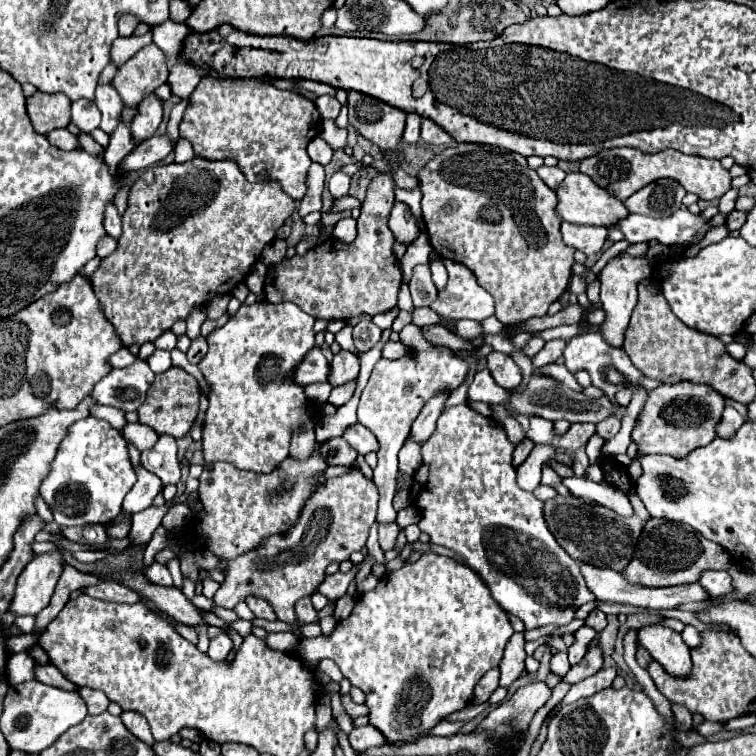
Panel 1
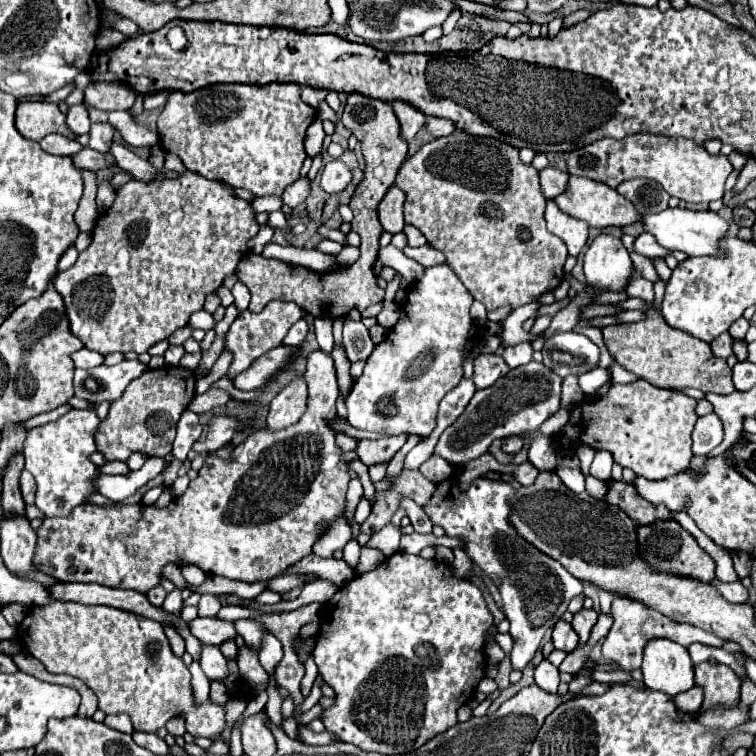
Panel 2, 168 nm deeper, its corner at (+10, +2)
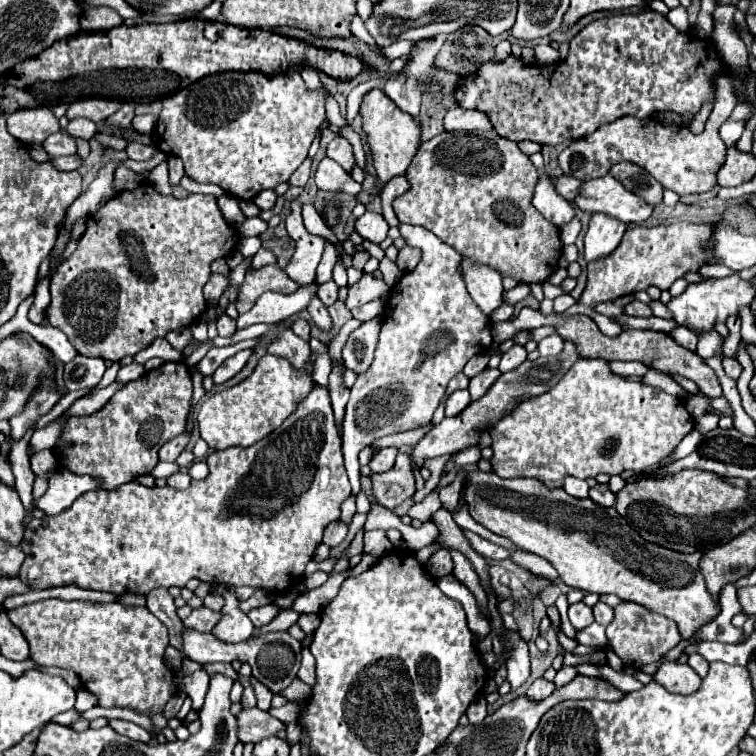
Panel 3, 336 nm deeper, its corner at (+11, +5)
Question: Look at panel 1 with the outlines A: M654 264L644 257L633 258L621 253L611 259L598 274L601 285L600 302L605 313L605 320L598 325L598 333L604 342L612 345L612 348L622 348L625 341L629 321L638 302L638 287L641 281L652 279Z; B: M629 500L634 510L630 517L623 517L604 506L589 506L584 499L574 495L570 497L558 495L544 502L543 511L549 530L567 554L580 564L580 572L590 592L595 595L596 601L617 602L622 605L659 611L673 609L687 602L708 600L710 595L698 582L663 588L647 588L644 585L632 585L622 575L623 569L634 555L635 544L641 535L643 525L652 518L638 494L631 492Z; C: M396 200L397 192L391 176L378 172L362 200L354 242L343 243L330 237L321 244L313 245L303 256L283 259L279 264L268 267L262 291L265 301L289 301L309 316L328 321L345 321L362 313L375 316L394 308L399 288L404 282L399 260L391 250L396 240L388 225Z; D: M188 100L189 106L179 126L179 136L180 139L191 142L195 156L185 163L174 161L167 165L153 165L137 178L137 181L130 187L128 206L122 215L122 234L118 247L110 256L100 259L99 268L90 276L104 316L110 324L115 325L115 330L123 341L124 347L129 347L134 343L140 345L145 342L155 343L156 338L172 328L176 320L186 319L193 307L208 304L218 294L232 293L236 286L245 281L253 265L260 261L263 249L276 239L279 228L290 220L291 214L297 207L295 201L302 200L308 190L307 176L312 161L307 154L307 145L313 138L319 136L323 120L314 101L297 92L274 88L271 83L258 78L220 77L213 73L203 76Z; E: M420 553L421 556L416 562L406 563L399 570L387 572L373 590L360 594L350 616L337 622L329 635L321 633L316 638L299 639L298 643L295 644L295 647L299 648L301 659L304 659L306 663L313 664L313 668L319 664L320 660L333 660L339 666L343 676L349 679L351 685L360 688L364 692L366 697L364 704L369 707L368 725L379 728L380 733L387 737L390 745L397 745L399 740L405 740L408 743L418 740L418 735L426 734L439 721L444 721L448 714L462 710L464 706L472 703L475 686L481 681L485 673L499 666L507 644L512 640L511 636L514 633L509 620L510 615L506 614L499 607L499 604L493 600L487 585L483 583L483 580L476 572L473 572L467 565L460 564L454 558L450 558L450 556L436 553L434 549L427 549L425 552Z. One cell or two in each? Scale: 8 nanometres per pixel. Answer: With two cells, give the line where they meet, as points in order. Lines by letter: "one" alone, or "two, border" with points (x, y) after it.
A: one
B: two, border (578, 561), (582, 560), (595, 566), (608, 566), (621, 573)
C: one
D: two, border (195, 156), (216, 160), (231, 159), (251, 181), (265, 173), (277, 180), (294, 201)
E: one

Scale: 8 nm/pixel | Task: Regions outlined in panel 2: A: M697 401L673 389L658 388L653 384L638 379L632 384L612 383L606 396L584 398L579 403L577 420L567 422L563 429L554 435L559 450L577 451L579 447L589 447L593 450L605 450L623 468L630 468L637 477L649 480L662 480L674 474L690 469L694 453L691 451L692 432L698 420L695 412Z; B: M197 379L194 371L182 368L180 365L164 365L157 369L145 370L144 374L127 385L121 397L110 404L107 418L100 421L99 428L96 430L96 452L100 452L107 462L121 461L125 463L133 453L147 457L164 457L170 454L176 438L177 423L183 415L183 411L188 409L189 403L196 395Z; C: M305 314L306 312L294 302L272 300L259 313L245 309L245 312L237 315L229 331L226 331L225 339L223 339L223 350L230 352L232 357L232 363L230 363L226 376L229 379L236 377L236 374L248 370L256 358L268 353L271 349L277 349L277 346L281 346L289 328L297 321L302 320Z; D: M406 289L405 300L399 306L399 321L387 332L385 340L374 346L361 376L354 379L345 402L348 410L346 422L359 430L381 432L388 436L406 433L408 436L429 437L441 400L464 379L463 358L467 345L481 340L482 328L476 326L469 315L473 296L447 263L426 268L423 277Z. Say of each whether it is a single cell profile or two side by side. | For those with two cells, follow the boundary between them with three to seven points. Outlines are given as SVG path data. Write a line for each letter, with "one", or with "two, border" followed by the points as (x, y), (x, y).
A: one
B: one
C: one
D: one

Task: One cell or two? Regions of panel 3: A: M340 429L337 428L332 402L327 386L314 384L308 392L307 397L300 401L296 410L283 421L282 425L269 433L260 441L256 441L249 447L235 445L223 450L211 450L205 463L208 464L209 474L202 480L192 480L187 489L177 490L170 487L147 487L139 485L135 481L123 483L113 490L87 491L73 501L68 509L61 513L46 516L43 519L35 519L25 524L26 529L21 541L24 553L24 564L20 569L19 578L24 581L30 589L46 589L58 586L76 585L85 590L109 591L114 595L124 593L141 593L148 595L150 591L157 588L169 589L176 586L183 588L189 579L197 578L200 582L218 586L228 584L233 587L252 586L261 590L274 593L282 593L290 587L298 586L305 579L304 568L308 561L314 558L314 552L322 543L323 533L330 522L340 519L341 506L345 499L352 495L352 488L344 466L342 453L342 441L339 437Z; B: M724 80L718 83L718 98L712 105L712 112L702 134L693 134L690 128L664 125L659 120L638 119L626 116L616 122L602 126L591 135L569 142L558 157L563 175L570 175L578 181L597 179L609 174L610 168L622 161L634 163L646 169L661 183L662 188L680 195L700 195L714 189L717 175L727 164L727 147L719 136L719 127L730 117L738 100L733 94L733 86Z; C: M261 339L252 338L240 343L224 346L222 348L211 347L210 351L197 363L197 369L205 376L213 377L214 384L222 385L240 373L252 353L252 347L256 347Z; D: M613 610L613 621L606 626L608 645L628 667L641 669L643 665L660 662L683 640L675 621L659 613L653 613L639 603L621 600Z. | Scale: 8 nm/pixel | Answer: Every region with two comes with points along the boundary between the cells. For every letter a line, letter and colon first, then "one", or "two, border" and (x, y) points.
A: one
B: one
C: two, border (250, 348), (243, 348), (226, 358), (213, 371), (211, 376)
D: one

